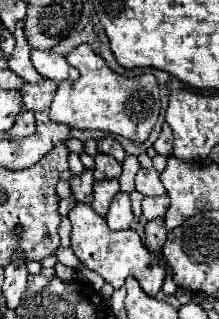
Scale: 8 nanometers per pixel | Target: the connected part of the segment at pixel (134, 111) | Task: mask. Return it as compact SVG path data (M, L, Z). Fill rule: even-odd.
M80 44L68 56L68 62L74 64L80 72L76 82L64 80L60 82L56 96L50 104L50 120L58 124L66 124L70 128L80 130L104 130L112 132L136 142L144 142L160 114L160 96L158 96L158 80L154 74L144 72L134 78L124 78L112 72L106 62L92 52L88 44Z

